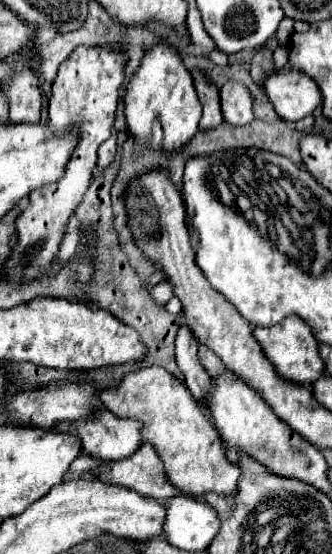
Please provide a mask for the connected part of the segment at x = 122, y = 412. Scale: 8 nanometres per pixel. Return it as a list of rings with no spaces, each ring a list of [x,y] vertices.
[[[143,367],[127,373],[117,387],[101,391],[99,401],[113,415],[121,419],[137,419],[141,423],[143,441],[149,441],[155,447],[163,461],[167,481],[185,495],[199,499],[209,491],[219,495],[231,495],[237,491],[237,479],[241,473],[239,467],[229,463],[221,437],[203,407],[197,405],[187,387],[165,369]]]

